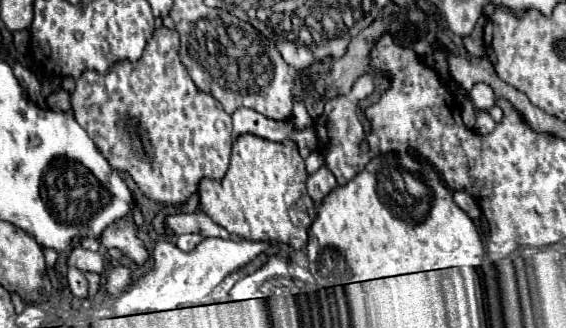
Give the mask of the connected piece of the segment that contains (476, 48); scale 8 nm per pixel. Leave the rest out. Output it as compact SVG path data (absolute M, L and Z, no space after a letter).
M481 17L479 19L479 23L477 23L477 27L475 27L475 31L469 35L469 37L465 37L465 49L469 51L469 53L481 53L481 37L483 37L483 27L485 27L485 17Z

